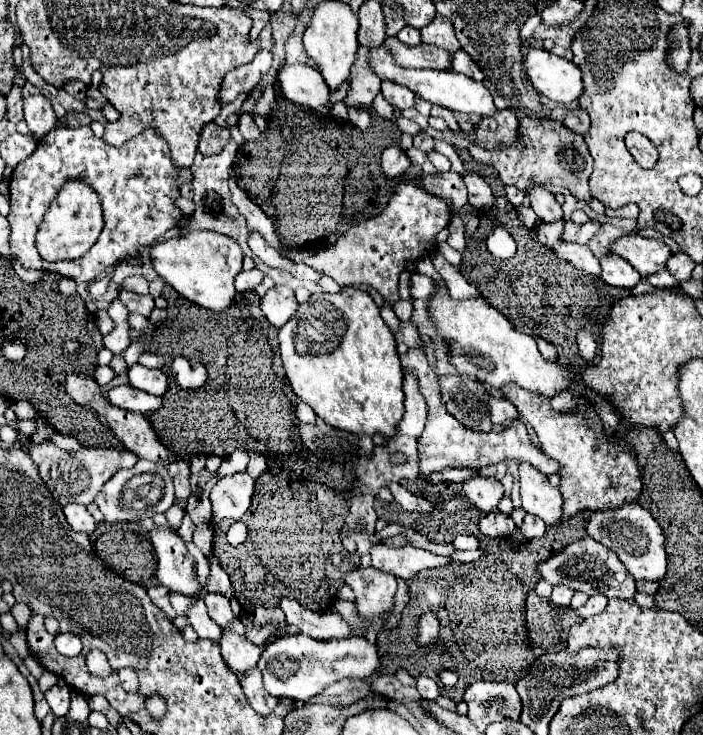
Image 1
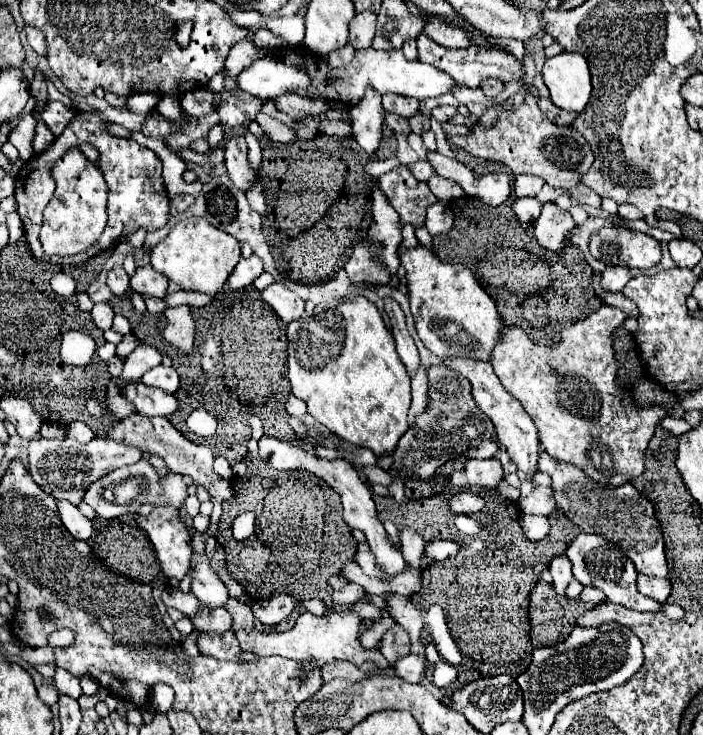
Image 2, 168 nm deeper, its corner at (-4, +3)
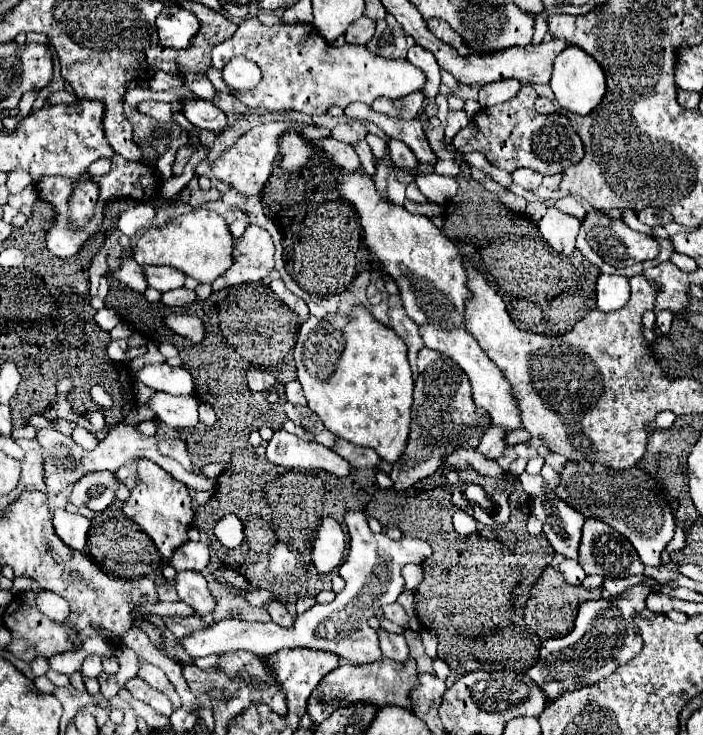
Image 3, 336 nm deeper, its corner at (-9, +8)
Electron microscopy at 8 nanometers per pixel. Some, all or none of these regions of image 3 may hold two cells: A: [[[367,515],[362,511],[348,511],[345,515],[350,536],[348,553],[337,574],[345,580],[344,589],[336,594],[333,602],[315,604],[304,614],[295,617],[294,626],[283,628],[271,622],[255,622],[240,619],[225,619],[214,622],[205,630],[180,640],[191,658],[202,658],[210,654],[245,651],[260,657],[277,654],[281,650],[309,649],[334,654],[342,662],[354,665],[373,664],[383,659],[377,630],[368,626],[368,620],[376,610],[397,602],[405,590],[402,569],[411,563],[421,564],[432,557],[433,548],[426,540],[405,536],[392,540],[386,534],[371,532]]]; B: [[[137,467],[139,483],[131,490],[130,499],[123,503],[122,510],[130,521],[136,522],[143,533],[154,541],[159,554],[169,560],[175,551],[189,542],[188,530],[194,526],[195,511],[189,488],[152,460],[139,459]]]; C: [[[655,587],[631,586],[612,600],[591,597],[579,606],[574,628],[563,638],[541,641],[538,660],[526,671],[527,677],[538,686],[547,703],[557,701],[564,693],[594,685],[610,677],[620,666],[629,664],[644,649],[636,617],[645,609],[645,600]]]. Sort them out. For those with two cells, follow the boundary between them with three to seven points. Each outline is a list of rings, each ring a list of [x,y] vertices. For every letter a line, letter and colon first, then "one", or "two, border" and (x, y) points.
A: one
B: one
C: one

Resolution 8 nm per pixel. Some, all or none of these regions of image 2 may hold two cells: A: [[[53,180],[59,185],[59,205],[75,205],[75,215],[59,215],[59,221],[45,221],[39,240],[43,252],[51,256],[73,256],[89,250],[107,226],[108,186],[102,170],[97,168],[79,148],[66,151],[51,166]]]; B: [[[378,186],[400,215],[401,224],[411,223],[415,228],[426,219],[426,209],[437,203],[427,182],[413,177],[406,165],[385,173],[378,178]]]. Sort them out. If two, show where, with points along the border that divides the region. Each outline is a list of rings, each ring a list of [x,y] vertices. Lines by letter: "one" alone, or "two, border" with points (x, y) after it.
A: one
B: one

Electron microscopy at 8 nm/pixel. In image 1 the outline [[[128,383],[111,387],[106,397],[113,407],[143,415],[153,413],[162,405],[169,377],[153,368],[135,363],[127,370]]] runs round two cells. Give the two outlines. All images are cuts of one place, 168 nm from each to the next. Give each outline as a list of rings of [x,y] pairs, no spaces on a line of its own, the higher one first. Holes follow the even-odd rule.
[[[135,363],[127,370],[128,384],[143,390],[147,394],[162,397],[167,391],[169,377],[162,372],[153,368],[147,368],[141,364]]]
[[[128,383],[111,387],[107,391],[106,397],[113,407],[146,416],[159,409],[163,402],[162,397],[149,395],[143,390],[133,388]]]

